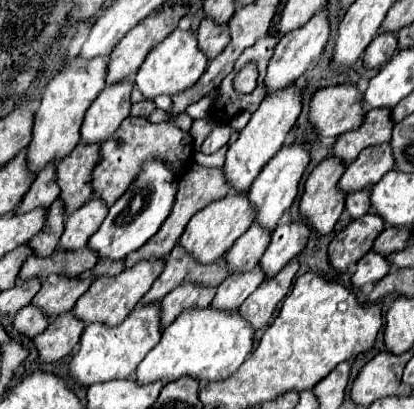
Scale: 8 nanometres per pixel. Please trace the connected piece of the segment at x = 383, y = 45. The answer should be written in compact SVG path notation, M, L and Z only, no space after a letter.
M391 32L377 34L365 50L365 68L381 68L385 62L389 62L395 50L397 50L395 34Z

